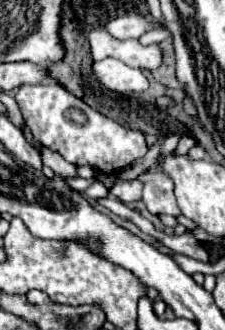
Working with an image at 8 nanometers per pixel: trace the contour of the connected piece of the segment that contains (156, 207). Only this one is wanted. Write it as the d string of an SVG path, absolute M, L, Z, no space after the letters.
M147 169L137 177L143 183L143 201L153 215L181 215L173 195L173 181L163 171Z

